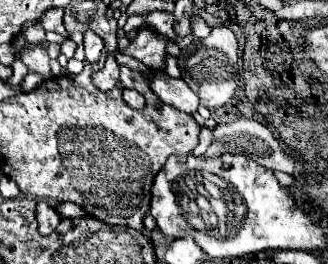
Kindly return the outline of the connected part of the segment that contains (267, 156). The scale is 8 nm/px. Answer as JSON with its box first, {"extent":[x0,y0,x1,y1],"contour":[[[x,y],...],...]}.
{"extent":[203,118,297,174],"contour":[[[249,118],[231,122],[231,124],[219,124],[219,126],[213,128],[213,142],[207,148],[207,152],[203,154],[203,158],[217,158],[217,156],[227,154],[227,152],[229,154],[243,154],[247,158],[253,158],[257,164],[261,164],[265,168],[281,170],[281,172],[287,172],[287,174],[293,174],[295,168],[297,168],[293,156],[287,154],[281,140],[265,124],[259,124],[259,122],[249,120]]]}

